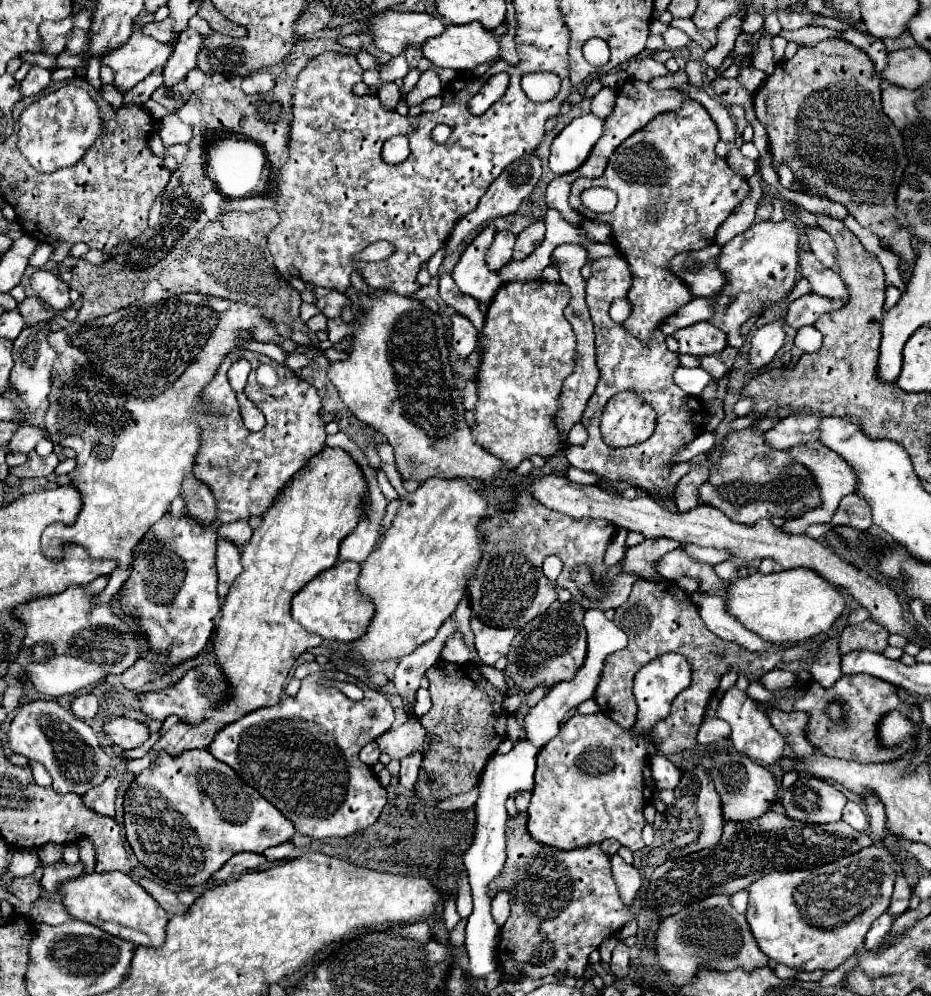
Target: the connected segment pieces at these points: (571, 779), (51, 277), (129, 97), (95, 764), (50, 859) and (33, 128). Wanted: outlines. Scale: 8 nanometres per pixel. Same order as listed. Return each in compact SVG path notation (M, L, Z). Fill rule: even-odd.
M667 652L649 664L645 664L633 682L633 694L637 700L637 720L631 728L619 728L611 718L605 718L601 712L595 714L579 714L575 712L567 722L563 722L559 734L541 748L537 754L537 772L535 772L535 788L531 792L529 804L529 820L527 832L529 836L555 850L577 850L583 846L599 844L603 840L617 840L621 846L629 850L641 850L643 838L641 830L645 826L643 808L649 804L655 794L655 782L649 770L649 744L653 744L651 730L657 722L665 720L671 712L673 698L683 692L691 684L691 666L687 658L675 652Z
M35 270L31 276L31 286L43 302L47 302L53 310L65 310L69 306L69 286L53 272Z
M153 72L145 80L141 80L135 88L131 88L129 92L125 92L123 102L127 102L127 104L129 102L137 102L137 104L143 106L161 84L163 84L163 74L161 72Z
M37 700L19 708L11 722L7 738L13 752L23 754L31 760L39 760L49 770L53 778L51 788L59 794L75 792L83 796L87 790L101 784L109 776L111 758L99 746L93 728L57 702Z
M49 842L49 844L43 844L41 848L37 848L37 854L43 864L55 864L55 862L63 860L63 846Z
M65 86L53 94L33 102L21 116L19 150L39 172L53 172L63 166L73 166L83 154L105 134L103 118L97 102L81 86Z

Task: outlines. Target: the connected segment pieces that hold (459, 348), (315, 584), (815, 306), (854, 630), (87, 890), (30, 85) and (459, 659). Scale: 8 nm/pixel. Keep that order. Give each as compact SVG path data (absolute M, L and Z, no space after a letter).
M453 314L453 336L451 344L461 358L467 358L477 346L477 330L471 322L459 322L459 314Z
M339 562L329 570L323 570L315 580L311 580L303 590L299 590L291 602L291 612L295 622L299 622L309 634L321 636L329 642L351 644L359 640L373 618L373 602L363 596L357 588L361 566L355 562Z
M811 292L811 294L805 294L805 296L797 298L789 306L785 322L795 330L799 330L799 328L803 328L807 324L813 326L821 318L821 314L833 312L833 310L845 306L846 303L844 300L823 298L823 296L815 294L815 292Z
M865 620L853 626L845 626L841 638L839 638L839 652L849 654L853 650L869 650L869 652L879 652L889 646L887 644L889 632L879 626L875 620Z
M103 872L103 874L85 874L75 880L63 882L59 888L63 892L63 904L77 920L89 922L99 926L101 930L129 940L135 946L151 946L159 948L165 942L165 926L167 926L167 912L135 882L131 876L123 872Z
M33 66L27 74L27 78L21 82L21 94L25 96L37 96L51 84L51 70L45 70L41 66Z
M461 632L453 634L453 636L445 642L445 648L443 648L443 652L441 652L441 658L449 660L449 662L457 662L457 664L469 662L471 650L469 650L469 646L465 644Z

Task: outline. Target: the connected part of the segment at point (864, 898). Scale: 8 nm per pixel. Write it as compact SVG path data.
M871 844L857 854L841 858L827 866L811 870L771 872L749 886L747 922L759 948L769 960L781 962L791 968L801 966L807 972L813 972L817 968L835 970L857 952L857 948L865 942L865 934L869 932L871 924L887 912L893 896L893 884L899 872L901 864L897 856L883 844Z

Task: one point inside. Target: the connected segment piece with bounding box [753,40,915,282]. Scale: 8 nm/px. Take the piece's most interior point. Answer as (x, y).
(822, 111)

